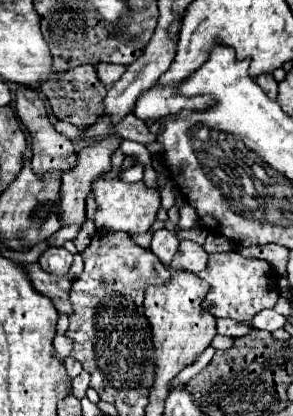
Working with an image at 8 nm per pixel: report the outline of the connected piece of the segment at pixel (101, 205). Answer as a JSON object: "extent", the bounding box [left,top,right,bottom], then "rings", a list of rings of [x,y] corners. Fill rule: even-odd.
{"extent":[88,177,160,233],"rings":[[[100,177],[92,183],[92,191],[88,193],[88,219],[94,221],[98,231],[126,231],[126,233],[146,233],[160,207],[160,195],[156,189],[138,183],[126,183],[120,177]]]}

